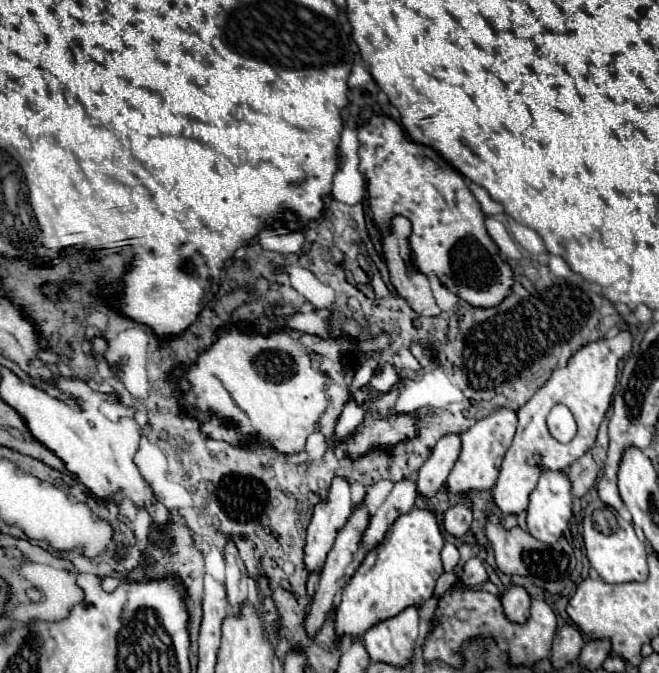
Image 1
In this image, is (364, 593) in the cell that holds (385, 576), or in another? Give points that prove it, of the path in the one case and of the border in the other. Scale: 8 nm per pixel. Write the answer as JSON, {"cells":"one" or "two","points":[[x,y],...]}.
{"cells":"one","points":[[367,580]]}

